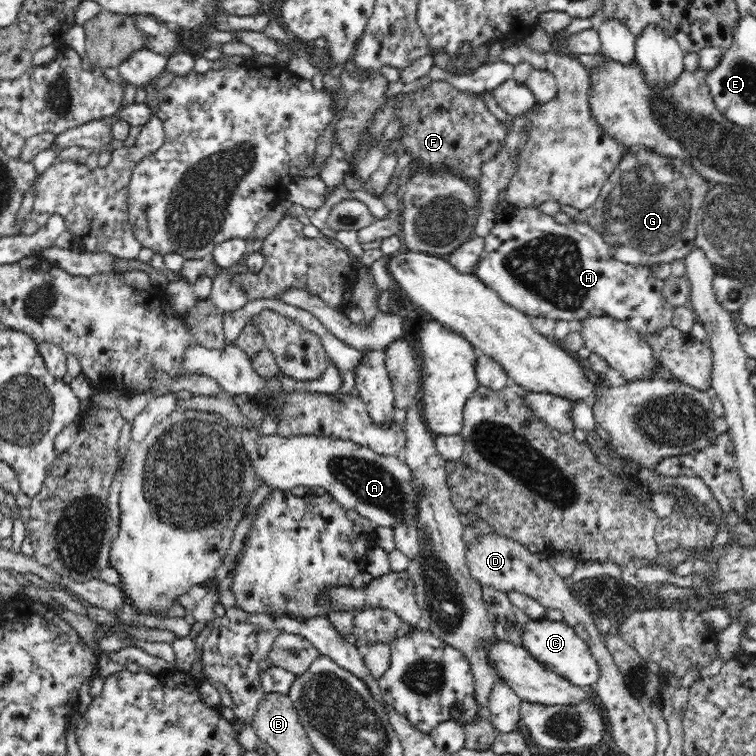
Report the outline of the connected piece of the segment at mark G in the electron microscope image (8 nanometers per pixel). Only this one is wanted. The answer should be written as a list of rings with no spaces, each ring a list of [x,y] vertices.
[[[635,149],[621,156],[617,167],[604,182],[598,200],[590,208],[580,212],[571,206],[560,205],[559,211],[579,224],[588,223],[599,232],[604,242],[614,248],[613,256],[616,260],[624,264],[654,268],[660,264],[671,265],[676,260],[684,260],[692,248],[696,247],[698,214],[711,187],[712,184],[702,178],[687,161],[678,157],[656,156],[645,149]]]

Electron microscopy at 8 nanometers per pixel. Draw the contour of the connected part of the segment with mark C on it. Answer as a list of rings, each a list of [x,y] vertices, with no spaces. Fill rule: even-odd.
[[[542,618],[526,622],[522,626],[522,646],[527,648],[544,668],[563,676],[576,686],[593,689],[602,676],[602,667],[596,661],[588,643],[578,636],[572,626],[563,621],[549,621]]]

